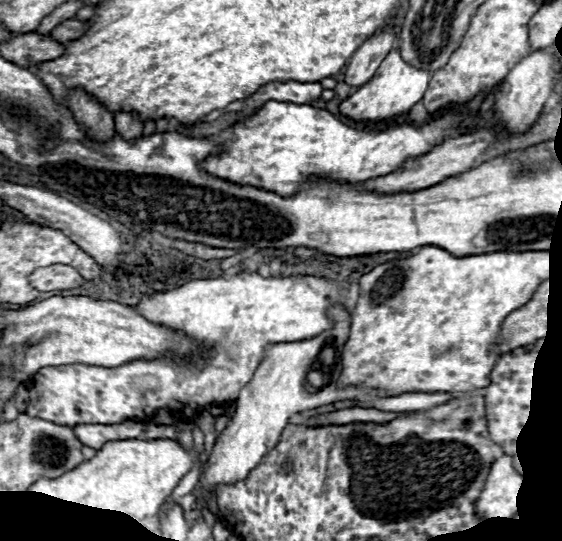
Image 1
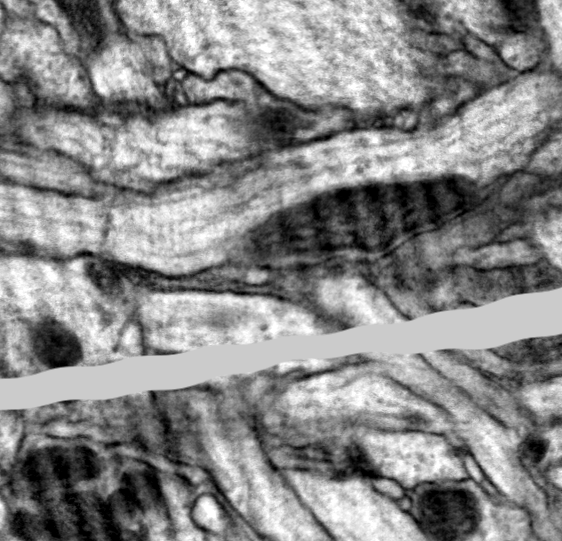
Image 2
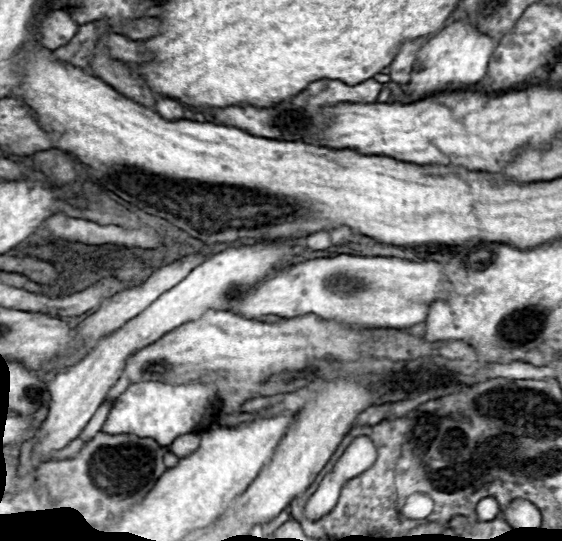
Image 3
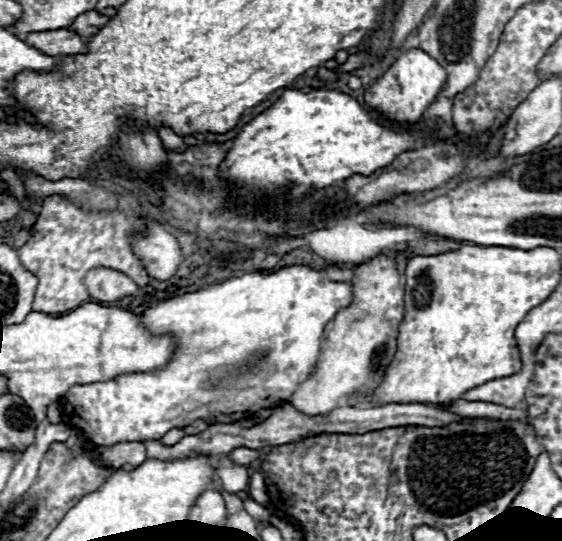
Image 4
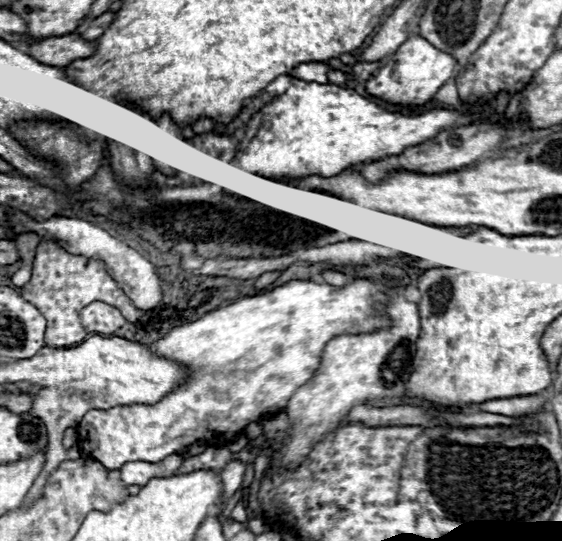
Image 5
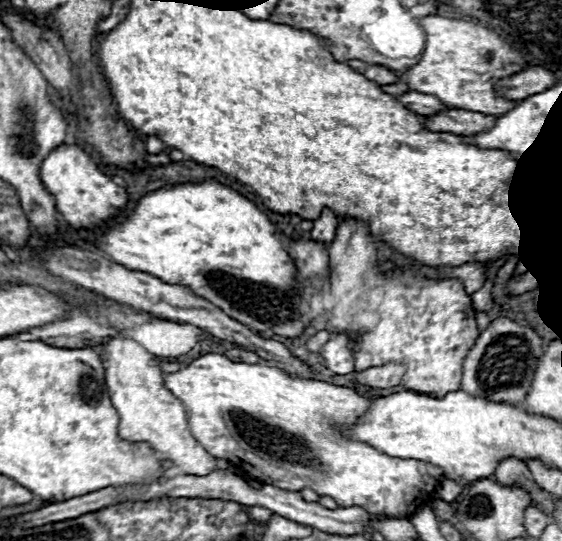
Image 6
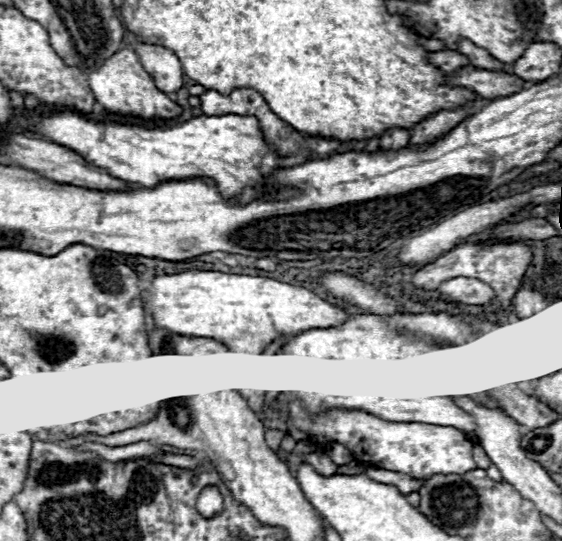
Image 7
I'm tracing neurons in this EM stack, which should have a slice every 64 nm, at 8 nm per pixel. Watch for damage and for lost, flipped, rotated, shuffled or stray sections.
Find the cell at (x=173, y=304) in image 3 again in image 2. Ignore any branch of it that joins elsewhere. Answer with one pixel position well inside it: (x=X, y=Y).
(x=494, y=446)

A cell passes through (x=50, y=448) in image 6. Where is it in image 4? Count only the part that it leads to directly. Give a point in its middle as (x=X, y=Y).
(x=458, y=325)

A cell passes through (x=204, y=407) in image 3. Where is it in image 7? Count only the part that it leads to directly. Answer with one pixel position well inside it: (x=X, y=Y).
(x=422, y=450)

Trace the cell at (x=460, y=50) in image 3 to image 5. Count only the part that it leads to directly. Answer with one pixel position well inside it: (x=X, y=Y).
(x=411, y=79)

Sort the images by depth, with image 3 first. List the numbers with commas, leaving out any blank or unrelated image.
3, 2, 7, 1, 5, 4, 6

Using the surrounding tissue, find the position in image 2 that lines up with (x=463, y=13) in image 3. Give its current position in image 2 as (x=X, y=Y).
(x=110, y=24)

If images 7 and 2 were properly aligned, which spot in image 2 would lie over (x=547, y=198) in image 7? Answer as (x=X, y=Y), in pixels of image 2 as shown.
(x=534, y=213)

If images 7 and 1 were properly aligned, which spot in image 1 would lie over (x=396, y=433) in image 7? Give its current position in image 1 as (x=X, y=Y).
(x=108, y=381)

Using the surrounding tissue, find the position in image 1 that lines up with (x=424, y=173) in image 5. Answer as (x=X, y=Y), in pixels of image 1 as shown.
(x=381, y=202)

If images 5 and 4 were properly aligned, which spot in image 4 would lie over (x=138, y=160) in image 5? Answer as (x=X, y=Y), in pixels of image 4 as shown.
(x=142, y=129)

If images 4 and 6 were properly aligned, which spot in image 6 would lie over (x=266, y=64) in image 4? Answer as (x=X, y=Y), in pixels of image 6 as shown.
(x=226, y=142)

